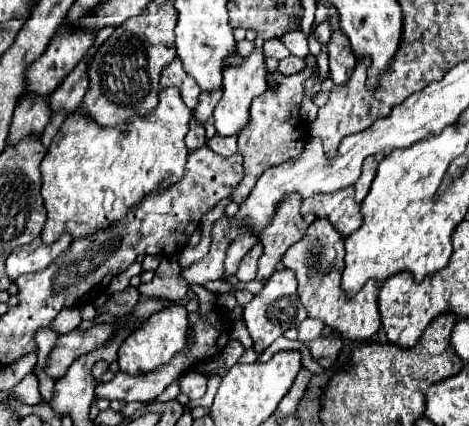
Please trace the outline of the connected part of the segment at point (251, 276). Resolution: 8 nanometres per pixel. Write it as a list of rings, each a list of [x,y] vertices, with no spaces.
[[[259,242],[259,244],[253,246],[253,250],[249,250],[249,254],[241,260],[241,266],[239,266],[239,270],[237,270],[239,282],[251,282],[251,280],[255,280],[255,276],[257,276],[257,260],[259,260],[261,252],[263,252],[263,248],[261,248],[261,242]]]

